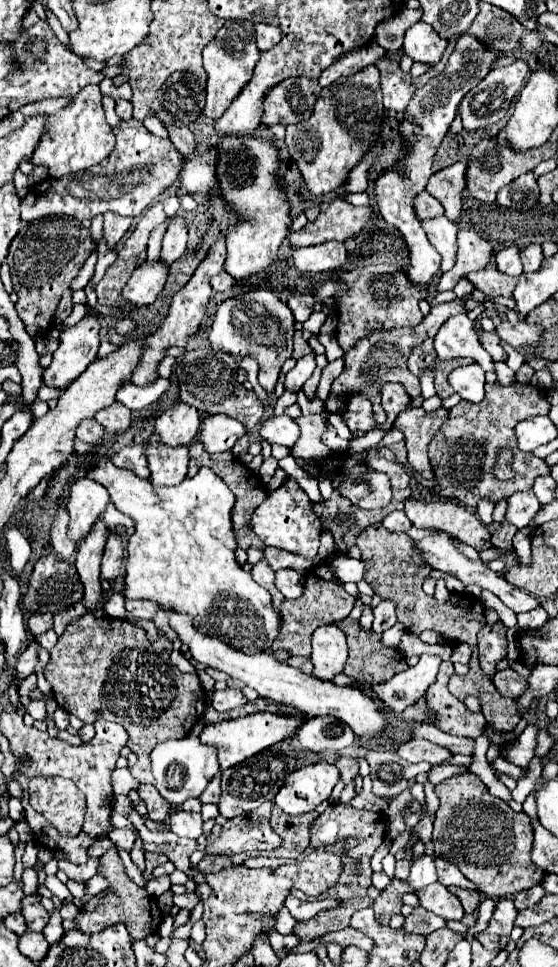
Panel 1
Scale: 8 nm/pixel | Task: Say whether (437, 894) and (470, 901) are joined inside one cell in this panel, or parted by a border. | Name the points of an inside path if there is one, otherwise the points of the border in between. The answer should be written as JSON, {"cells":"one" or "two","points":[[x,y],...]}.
{"cells":"two","points":[[449,889],[449,891],[452,892],[454,896],[458,897],[458,900],[460,900],[462,908],[464,909],[465,913]]}

